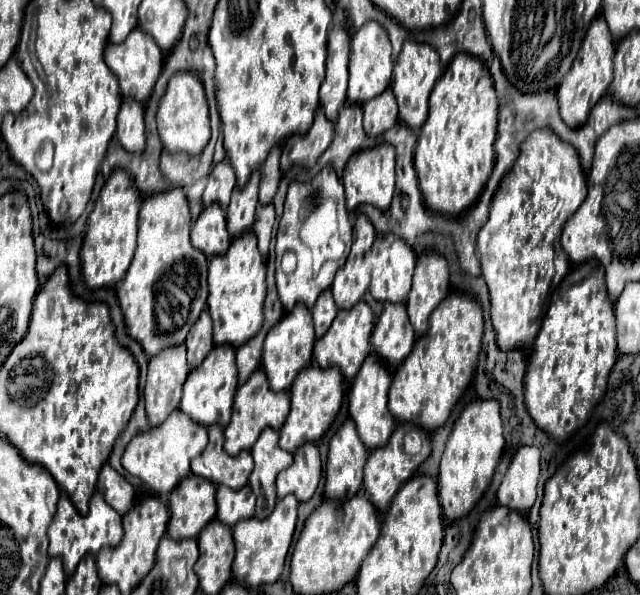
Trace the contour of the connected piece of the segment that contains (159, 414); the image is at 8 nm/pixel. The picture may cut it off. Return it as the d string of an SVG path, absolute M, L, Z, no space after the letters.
M184 345L168 347L150 359L144 389L150 425L160 425L160 421L164 421L164 417L168 417L168 413L178 407L188 371L190 367L186 363Z

